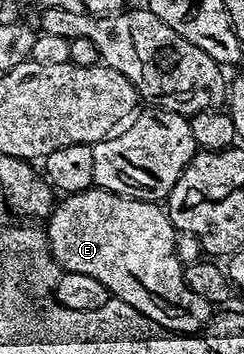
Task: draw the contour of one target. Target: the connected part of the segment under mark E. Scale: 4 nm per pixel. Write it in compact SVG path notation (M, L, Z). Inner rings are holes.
M89 189L64 195L46 220L48 249L61 272L86 273L106 285L109 296L138 309L152 323L178 335L203 332L214 304L184 284L185 264L176 256L178 232L160 203Z

